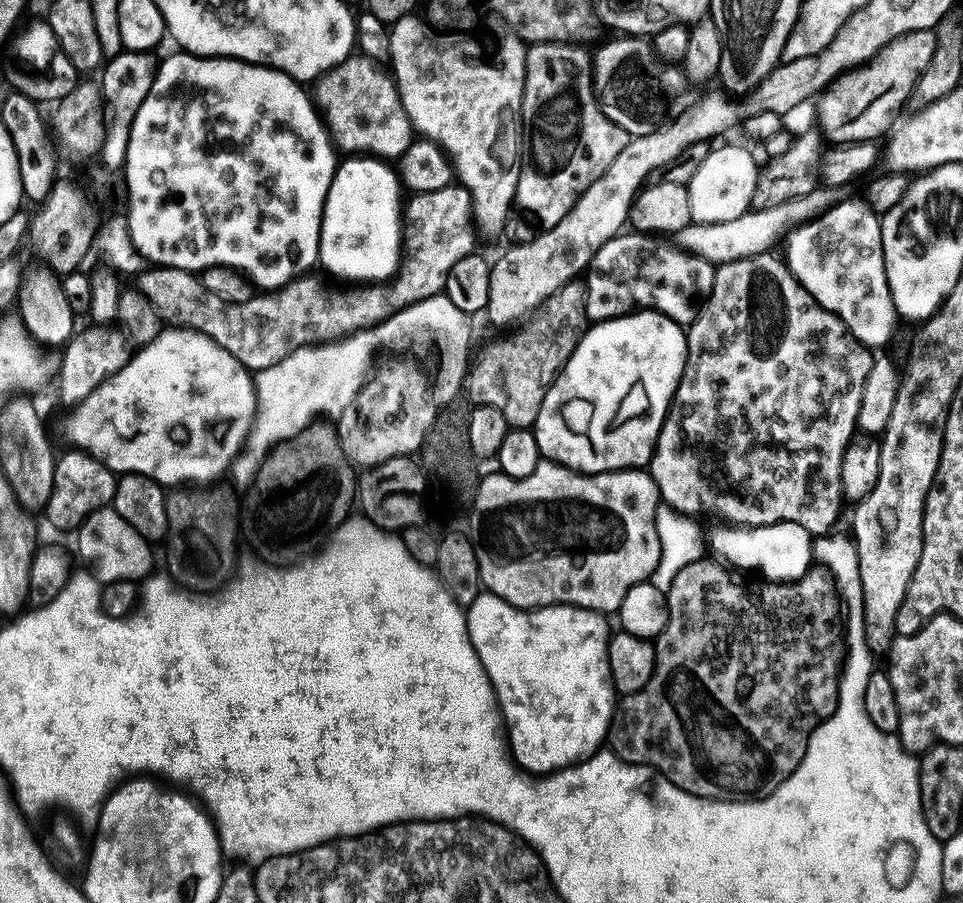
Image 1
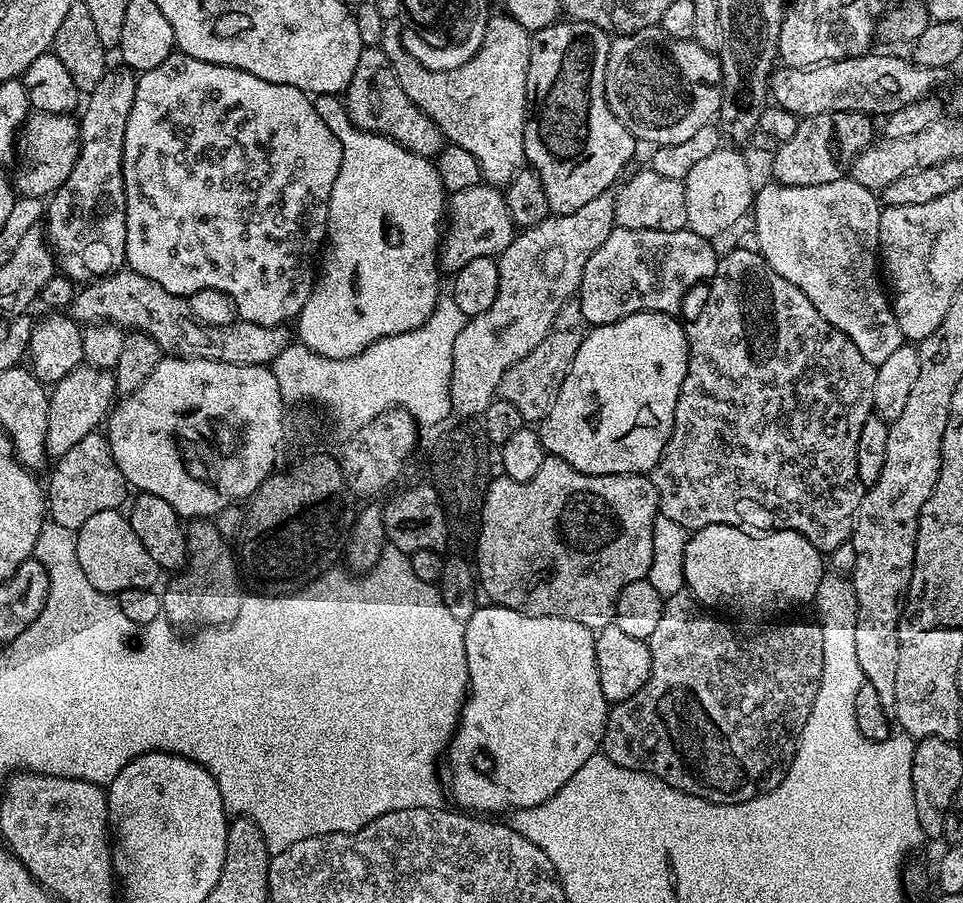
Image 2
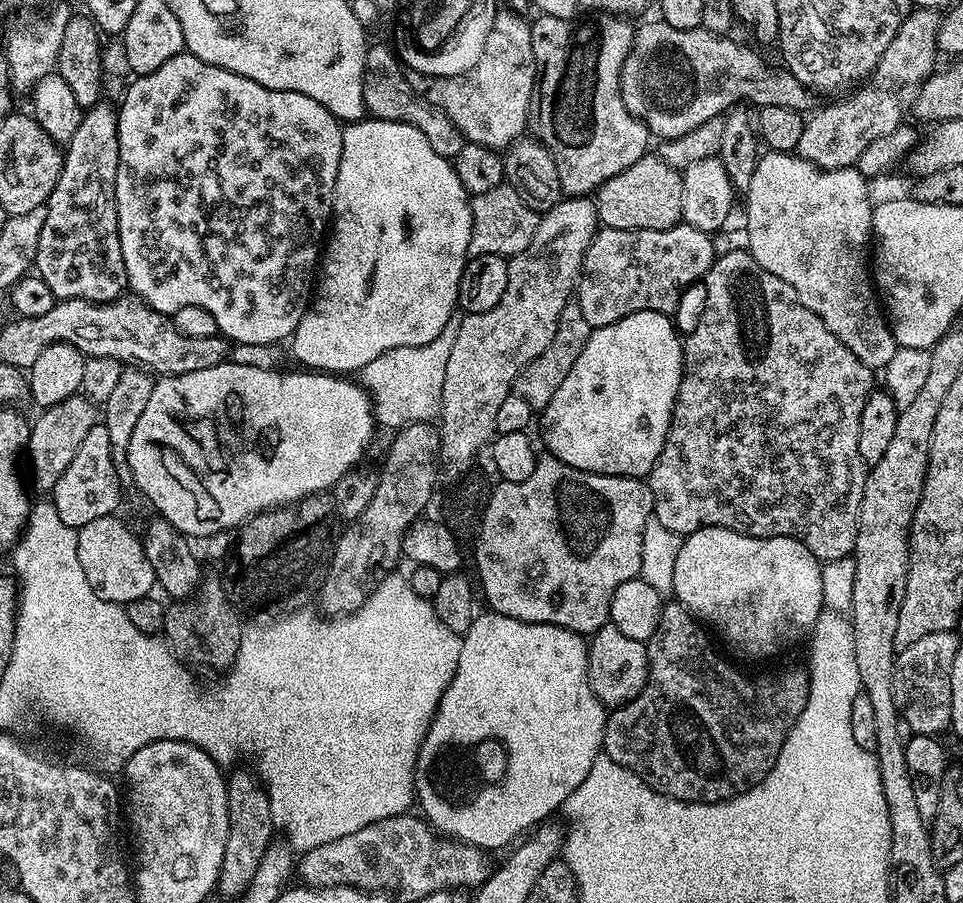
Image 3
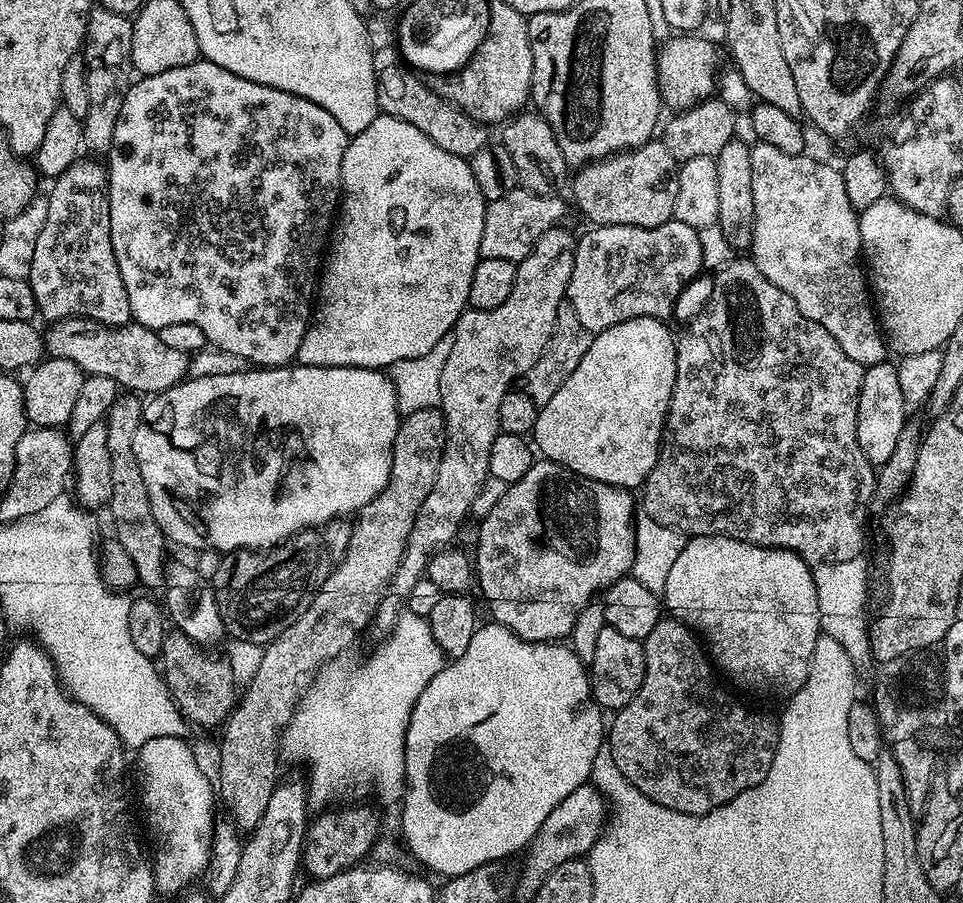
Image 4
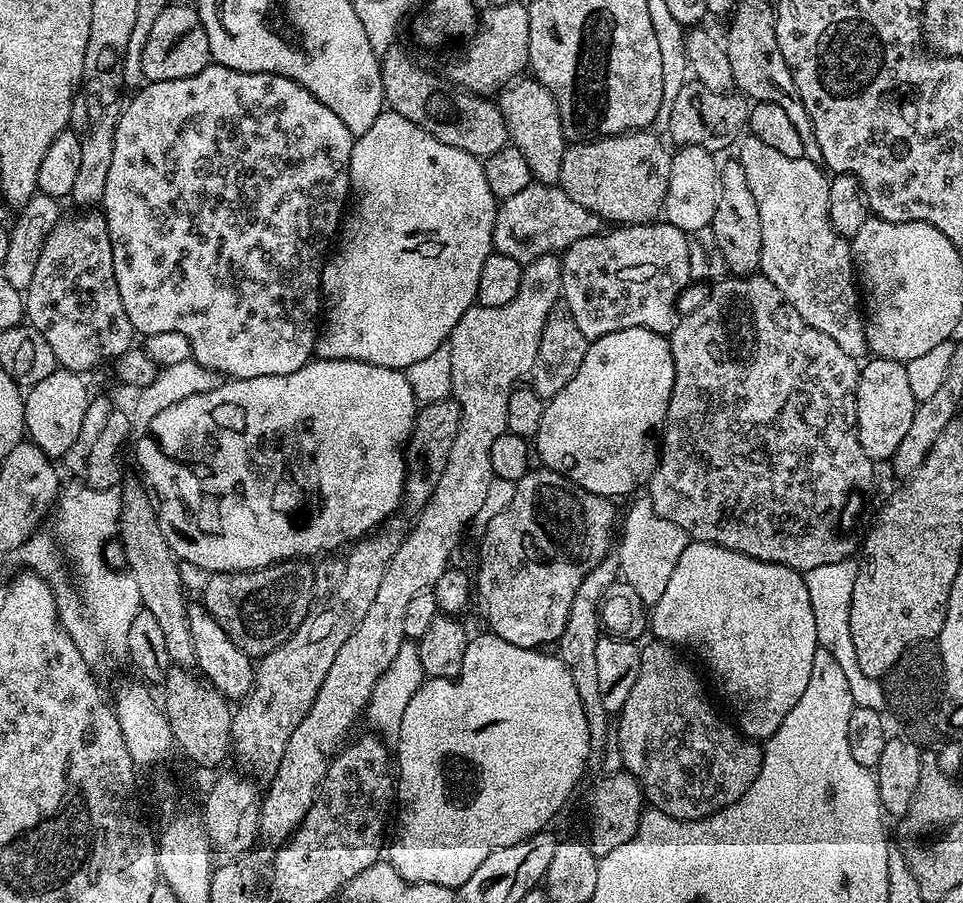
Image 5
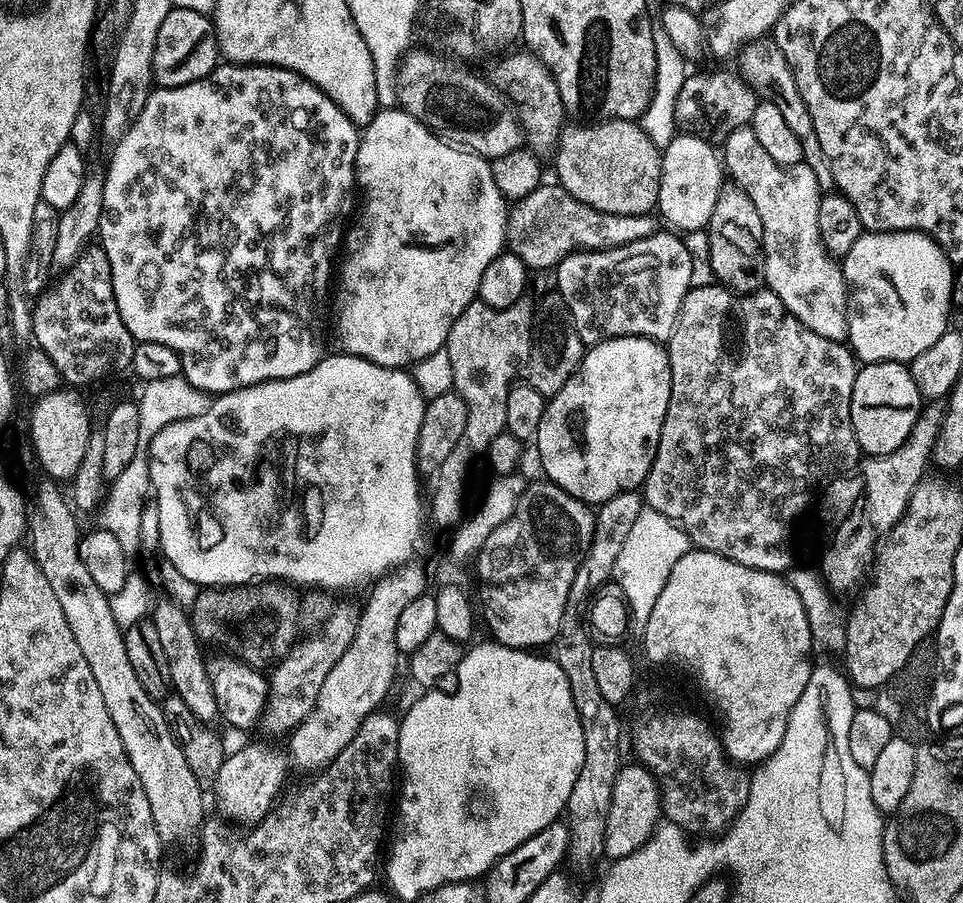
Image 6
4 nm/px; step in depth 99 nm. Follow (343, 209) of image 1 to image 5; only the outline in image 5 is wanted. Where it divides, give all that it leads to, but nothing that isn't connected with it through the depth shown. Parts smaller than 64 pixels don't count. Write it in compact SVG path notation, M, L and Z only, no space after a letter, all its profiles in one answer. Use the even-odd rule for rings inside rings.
M391 110L381 112L374 126L366 130L366 134L355 137L348 163L348 183L350 211L343 217L334 251L325 259L324 268L320 272L322 327L316 337L315 355L321 360L361 360L374 366L406 370L434 354L438 346L451 336L454 326L458 326L458 318L462 318L462 314L466 314L466 310L476 304L478 274L482 274L482 262L486 262L486 258L494 251L492 235L498 201L486 183L481 157L471 156L466 150L458 150L454 146L446 146L446 142L438 142L438 138L431 136L423 126L410 122Z

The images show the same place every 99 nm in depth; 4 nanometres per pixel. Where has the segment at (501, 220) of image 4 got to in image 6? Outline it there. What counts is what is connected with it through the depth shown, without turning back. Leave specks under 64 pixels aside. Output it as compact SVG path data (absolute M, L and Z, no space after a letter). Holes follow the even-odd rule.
M541 183L526 198L515 201L508 213L507 251L513 252L529 270L555 269L572 252L601 252L607 248L626 246L640 238L652 236L658 230L658 220L652 214L606 214L578 202L559 183Z

